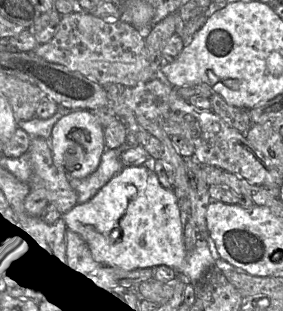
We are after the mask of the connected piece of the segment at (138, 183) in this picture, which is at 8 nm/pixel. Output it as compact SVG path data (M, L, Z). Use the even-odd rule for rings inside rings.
M145 165L123 167L89 201L77 204L67 213L61 214L61 218L67 229L87 243L97 265L109 265L123 270L167 265L180 274L186 285L199 284L205 274L215 267L215 259L205 239L198 238L191 250L185 248L176 196L172 189L163 187L155 172Z

